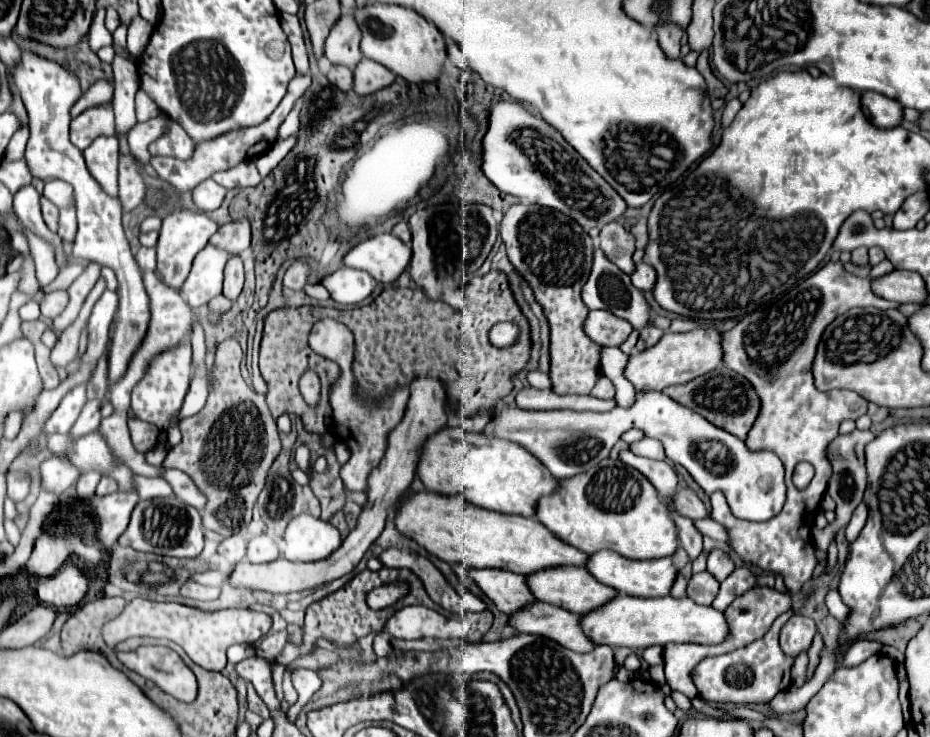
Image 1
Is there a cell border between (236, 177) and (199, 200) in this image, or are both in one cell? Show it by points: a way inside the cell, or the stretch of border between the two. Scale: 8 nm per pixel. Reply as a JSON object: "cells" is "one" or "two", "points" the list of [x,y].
{"cells":"two","points":[[212,177],[212,179],[217,184],[220,184],[221,186],[223,186],[223,188],[226,188],[228,191]]}

